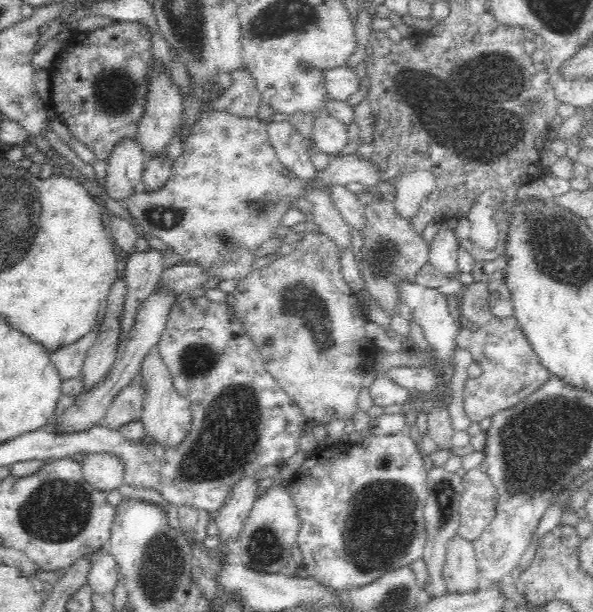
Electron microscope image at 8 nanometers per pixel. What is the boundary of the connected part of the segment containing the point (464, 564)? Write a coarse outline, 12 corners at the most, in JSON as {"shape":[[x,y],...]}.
{"shape":[[458,531],[447,540],[442,580],[450,592],[478,589],[476,550]]}

